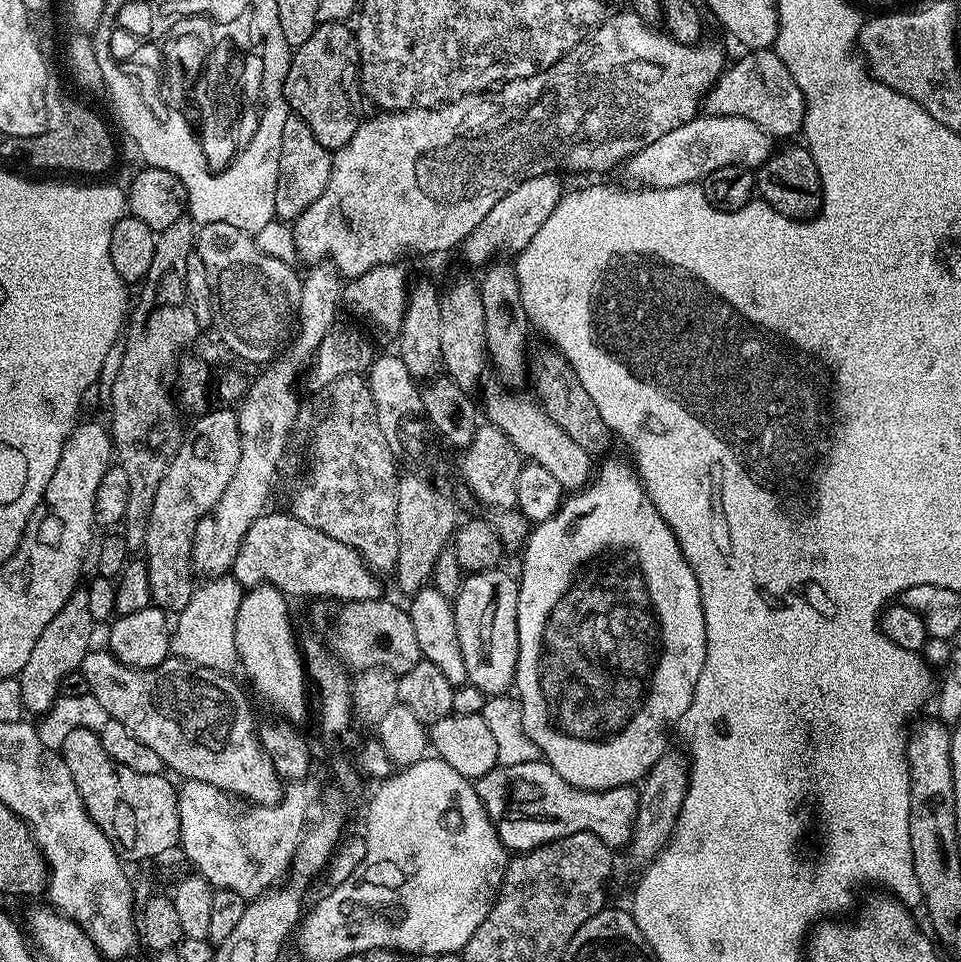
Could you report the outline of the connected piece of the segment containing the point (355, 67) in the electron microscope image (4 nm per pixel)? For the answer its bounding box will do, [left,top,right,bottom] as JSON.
[284,22,362,150]

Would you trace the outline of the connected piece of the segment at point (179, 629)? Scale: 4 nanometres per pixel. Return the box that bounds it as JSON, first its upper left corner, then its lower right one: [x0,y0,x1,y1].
[170,577,243,673]

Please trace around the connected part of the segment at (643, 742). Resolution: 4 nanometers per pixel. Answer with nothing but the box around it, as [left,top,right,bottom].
[514,460,706,792]

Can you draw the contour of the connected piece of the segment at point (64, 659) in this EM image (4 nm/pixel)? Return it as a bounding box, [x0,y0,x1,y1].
[18,586,94,714]

